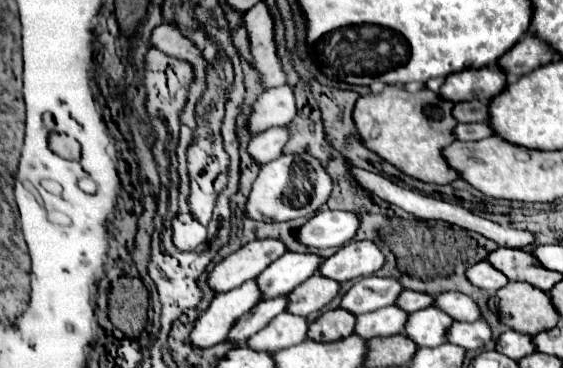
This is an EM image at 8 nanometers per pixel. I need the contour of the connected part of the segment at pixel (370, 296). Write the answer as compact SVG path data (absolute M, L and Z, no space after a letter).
M367 276L351 286L351 290L341 300L341 308L353 312L355 316L373 312L383 306L395 304L403 290L405 288L397 278Z

